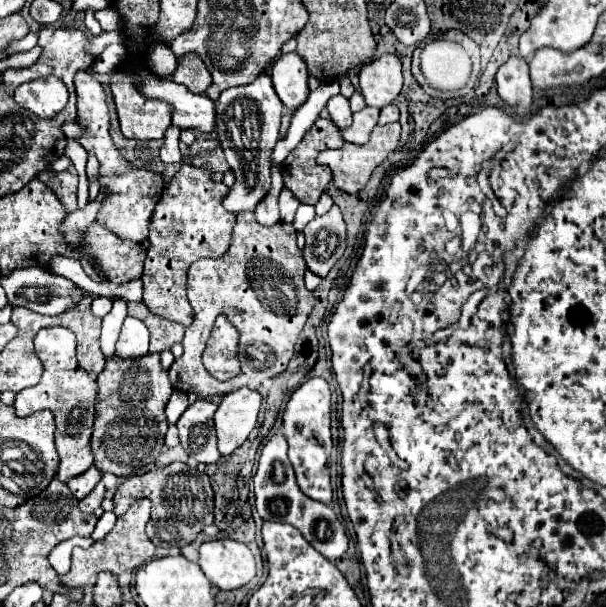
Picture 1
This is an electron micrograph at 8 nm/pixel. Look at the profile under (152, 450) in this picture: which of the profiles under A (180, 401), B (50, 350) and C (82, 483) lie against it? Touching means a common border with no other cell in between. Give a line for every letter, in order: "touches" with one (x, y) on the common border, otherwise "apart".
A: touches (165, 408)
B: touches (93, 422)
C: touches (98, 469)

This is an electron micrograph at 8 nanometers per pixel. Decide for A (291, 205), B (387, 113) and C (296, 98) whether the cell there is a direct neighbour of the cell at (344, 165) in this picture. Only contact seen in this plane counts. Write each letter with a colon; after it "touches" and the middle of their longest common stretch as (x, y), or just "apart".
A: apart
B: touches (387, 123)
C: apart

